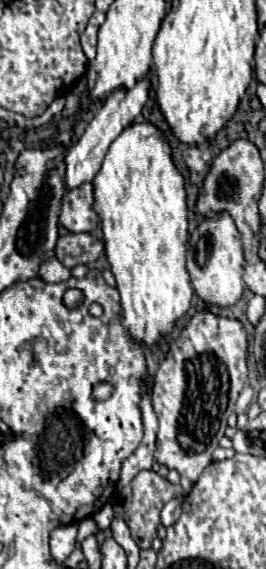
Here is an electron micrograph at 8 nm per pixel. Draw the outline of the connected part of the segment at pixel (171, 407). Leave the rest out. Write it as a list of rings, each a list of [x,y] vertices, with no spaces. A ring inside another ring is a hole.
[[[197,313],[181,331],[181,337],[173,341],[165,361],[161,363],[153,385],[153,409],[159,417],[155,461],[167,469],[175,469],[181,475],[181,487],[189,491],[201,471],[213,461],[211,455],[217,449],[219,437],[227,429],[227,419],[235,411],[235,401],[247,383],[248,341],[245,327],[235,319],[215,317],[213,313]]]

